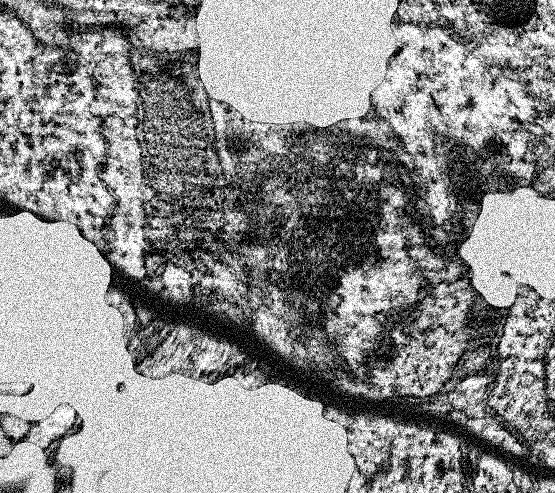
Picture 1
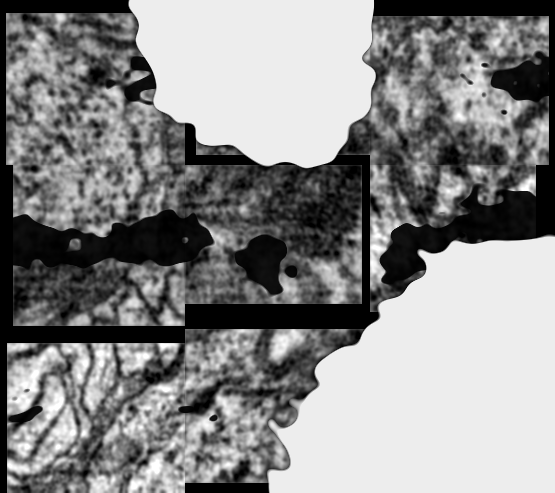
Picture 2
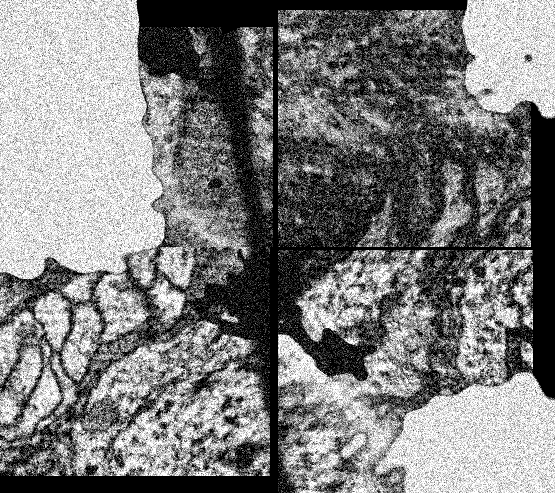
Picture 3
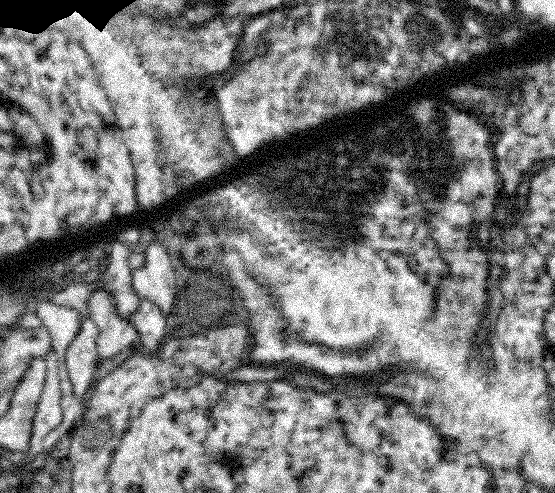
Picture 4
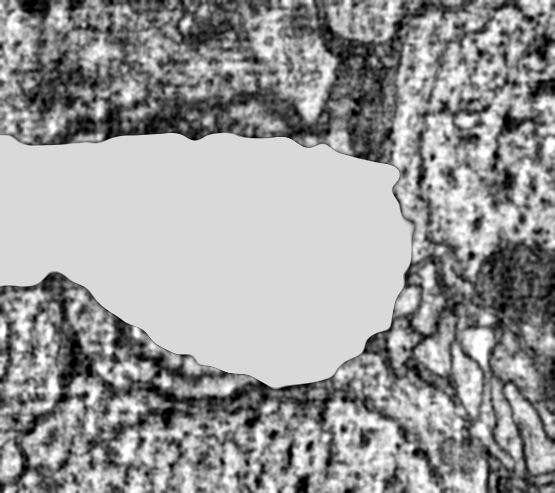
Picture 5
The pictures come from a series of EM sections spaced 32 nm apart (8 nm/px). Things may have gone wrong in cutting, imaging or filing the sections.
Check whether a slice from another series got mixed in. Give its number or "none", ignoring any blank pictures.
none

